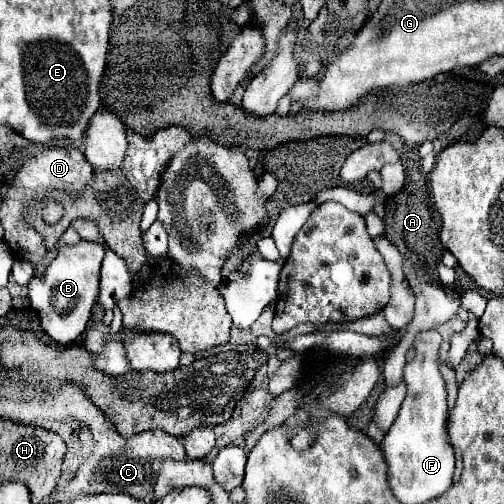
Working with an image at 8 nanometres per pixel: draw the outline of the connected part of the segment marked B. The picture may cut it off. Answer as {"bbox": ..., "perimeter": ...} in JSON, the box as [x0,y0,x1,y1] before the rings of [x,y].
{"bbox":[29,241,103,345],"perimeter":[[[79,241],[77,245],[65,245],[59,249],[57,257],[45,269],[43,275],[35,275],[29,281],[29,301],[41,317],[41,325],[47,335],[67,345],[75,341],[91,317],[91,309],[99,299],[99,271],[103,261],[103,245],[91,241]]]}

